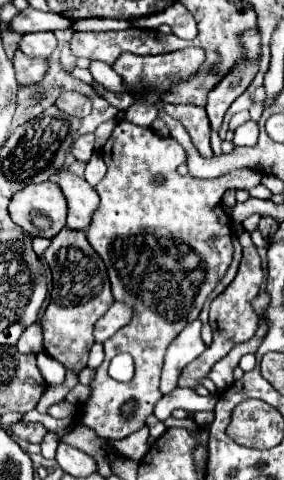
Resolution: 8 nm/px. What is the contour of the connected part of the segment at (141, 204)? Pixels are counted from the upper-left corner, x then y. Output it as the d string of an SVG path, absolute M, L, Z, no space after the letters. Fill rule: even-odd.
M127 120L117 122L111 138L101 150L101 158L107 164L105 178L95 186L97 194L101 196L99 208L93 212L93 220L89 228L85 230L85 236L93 250L103 258L107 266L107 274L111 280L113 296L115 300L127 304L133 310L133 318L127 326L117 330L103 346L105 346L105 360L97 368L95 380L91 382L91 398L81 406L81 416L77 422L87 424L97 432L97 436L103 438L125 438L145 426L147 416L153 414L155 404L163 398L159 390L161 382L161 368L163 368L163 354L171 340L195 318L199 318L199 312L203 308L205 298L211 294L211 290L217 286L217 282L227 272L231 258L233 258L233 244L231 244L231 222L221 210L221 196L225 190L246 189L249 190L261 183L262 173L241 168L230 173L201 180L193 176L179 176L175 170L179 164L185 162L183 148L173 140L155 134L151 128L135 126ZM163 174L165 182L161 186L153 184L153 176ZM127 352L135 360L135 376L131 382L123 384L113 380L107 374L109 362L113 356ZM125 400L137 400L137 412L131 420L123 420L119 414L121 404Z

